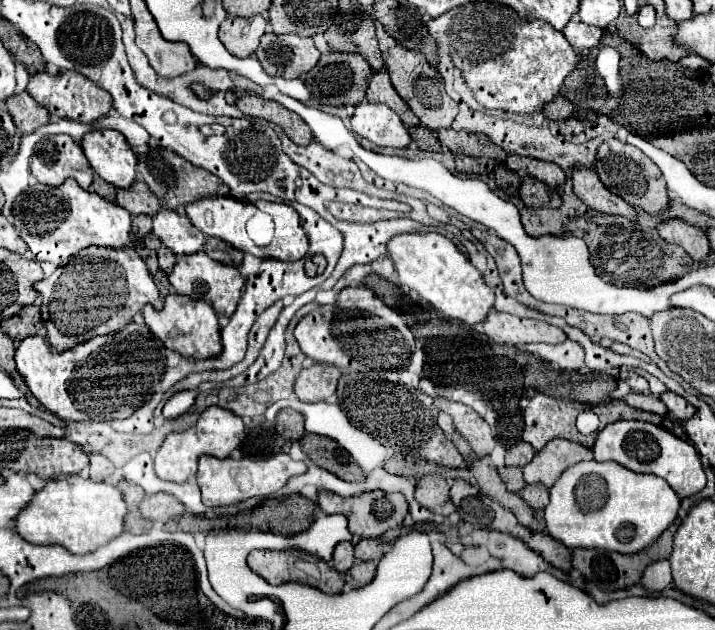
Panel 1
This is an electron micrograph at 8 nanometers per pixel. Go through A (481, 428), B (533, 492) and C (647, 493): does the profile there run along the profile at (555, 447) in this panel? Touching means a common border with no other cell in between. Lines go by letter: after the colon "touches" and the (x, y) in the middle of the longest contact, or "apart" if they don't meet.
A: apart
B: touches (538, 483)
C: touches (568, 467)

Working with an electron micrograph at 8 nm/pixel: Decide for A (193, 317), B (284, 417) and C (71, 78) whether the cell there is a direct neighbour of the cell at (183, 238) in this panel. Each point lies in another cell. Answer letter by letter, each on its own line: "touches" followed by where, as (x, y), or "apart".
A: apart
B: apart
C: apart

